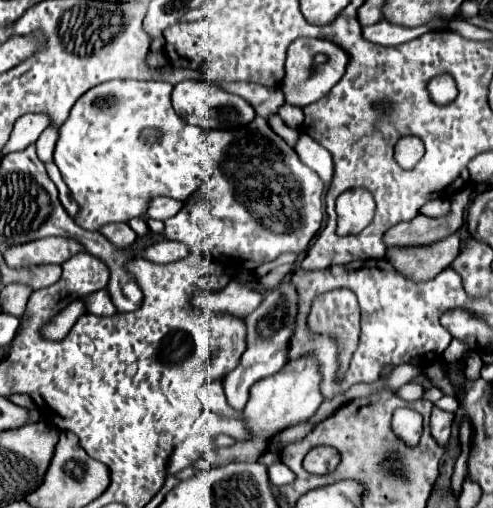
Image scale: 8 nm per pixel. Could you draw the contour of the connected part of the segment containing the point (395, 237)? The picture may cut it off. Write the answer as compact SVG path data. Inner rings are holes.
M467 184L461 190L458 190L452 196L451 212L443 218L429 218L429 216L415 216L413 220L409 222L401 222L401 224L395 224L391 226L383 240L385 244L391 248L391 246L411 246L411 244L433 244L435 240L443 240L451 234L455 234L465 220L464 213L470 203L470 195L472 194L473 184Z

